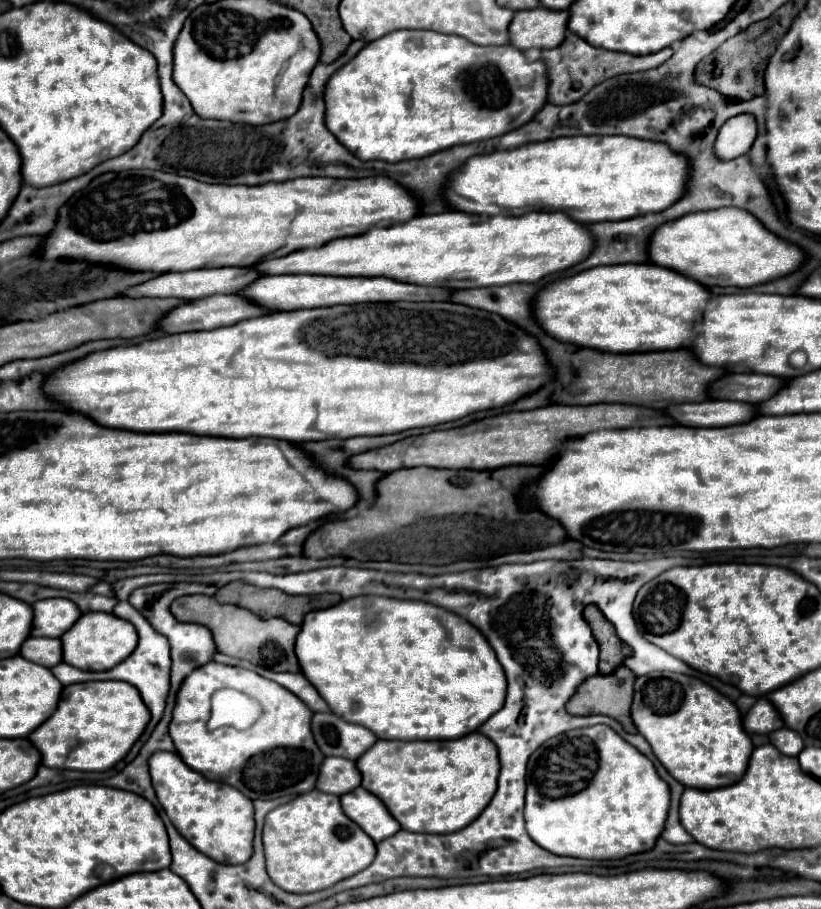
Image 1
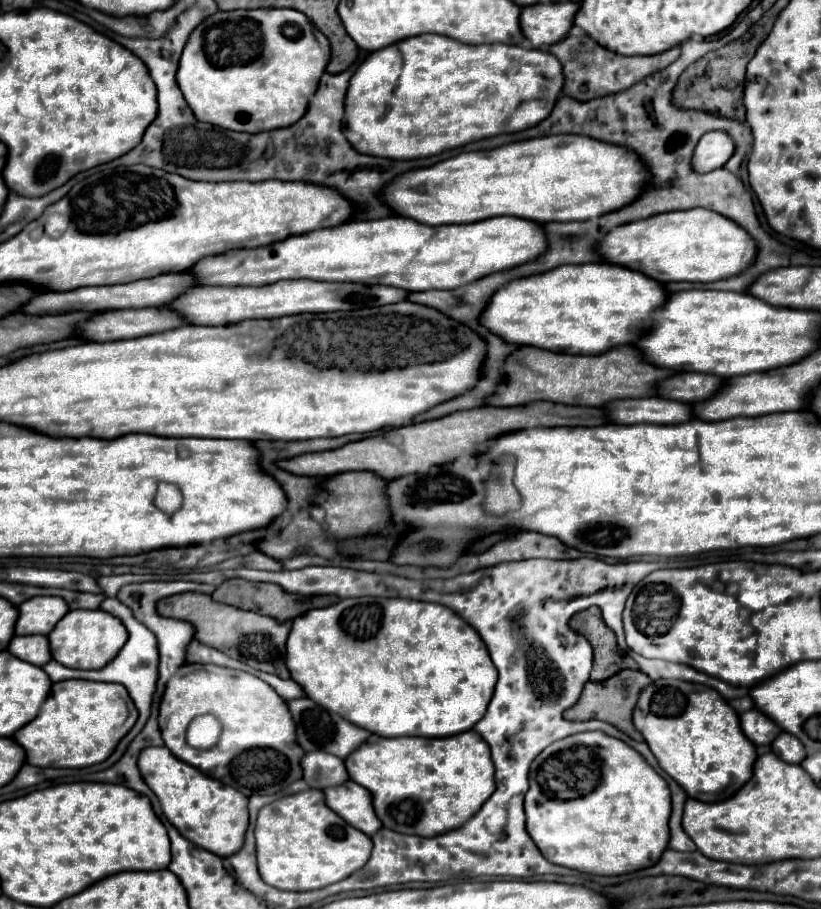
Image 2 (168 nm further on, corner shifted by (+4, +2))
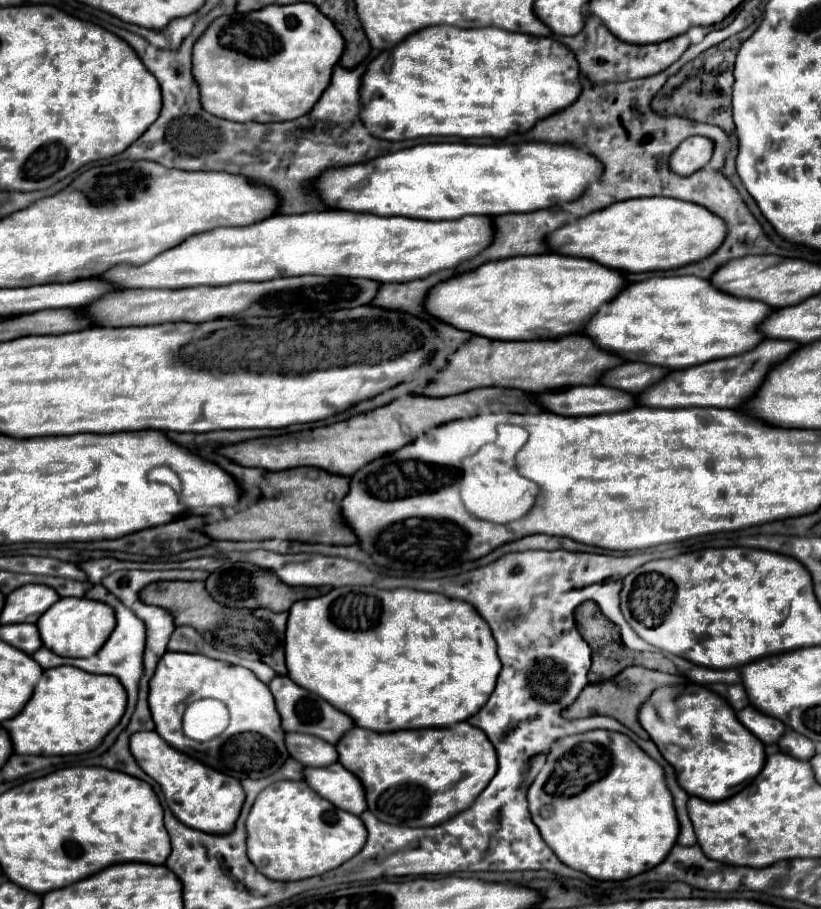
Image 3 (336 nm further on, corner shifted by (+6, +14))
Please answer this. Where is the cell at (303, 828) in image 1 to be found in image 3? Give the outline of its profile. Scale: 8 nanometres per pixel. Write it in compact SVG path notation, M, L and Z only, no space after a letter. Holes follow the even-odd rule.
M305 780L301 782L275 782L267 786L255 800L249 818L247 818L247 854L249 860L255 864L255 868L265 874L271 880L301 880L311 876L321 876L341 864L345 864L349 858L361 852L361 846L365 846L365 824L359 816L353 816L345 810L335 812L335 806L321 798L317 792L309 788Z

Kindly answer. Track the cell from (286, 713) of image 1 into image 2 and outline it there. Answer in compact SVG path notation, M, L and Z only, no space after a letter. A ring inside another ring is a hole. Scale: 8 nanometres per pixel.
M183 664L179 670L175 670L175 674L171 676L171 680L167 682L167 688L163 692L163 698L159 704L159 728L163 734L165 746L171 750L173 756L199 768L207 776L213 776L227 786L233 786L235 790L239 790L245 796L277 794L283 788L287 788L291 782L301 778L299 762L305 752L295 740L295 724L287 710L287 704L269 684L265 684L263 680L259 680L253 674L215 666L215 664ZM199 714L213 714L225 726L219 744L207 752L195 750L185 742L187 726Z

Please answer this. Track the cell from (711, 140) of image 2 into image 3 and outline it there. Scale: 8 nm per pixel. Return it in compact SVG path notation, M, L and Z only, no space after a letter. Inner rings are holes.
M691 136L671 154L669 166L675 174L693 174L709 164L713 156L713 140L705 136Z

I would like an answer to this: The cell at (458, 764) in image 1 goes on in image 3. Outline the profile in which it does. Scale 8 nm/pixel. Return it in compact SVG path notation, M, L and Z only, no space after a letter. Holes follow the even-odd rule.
M459 722L449 728L415 728L395 732L375 732L355 726L349 734L345 734L345 738L341 738L341 742L337 742L335 748L339 752L339 762L365 786L369 810L383 822L401 826L437 826L467 810L497 772L493 744L481 728L467 722Z

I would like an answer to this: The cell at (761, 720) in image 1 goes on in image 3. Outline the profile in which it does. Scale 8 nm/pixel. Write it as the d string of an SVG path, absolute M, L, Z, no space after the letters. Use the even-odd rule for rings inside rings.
M745 706L743 710L737 712L737 718L741 720L741 724L751 730L763 744L771 744L777 742L777 738L781 738L781 734L787 730L785 724L777 718L771 718L763 712L759 712L753 706Z

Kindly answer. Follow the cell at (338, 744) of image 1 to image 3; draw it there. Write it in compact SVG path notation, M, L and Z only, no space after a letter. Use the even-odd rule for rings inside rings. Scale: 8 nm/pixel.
M287 676L273 678L273 682L269 684L269 688L271 688L273 696L275 696L277 710L281 714L281 726L283 726L285 732L311 734L311 736L317 736L317 738L327 740L329 744L337 744L339 738L355 726L355 722L347 714L343 714L341 710L337 710L335 706L331 706L327 700L319 698L317 694L313 694L313 692L297 686Z

